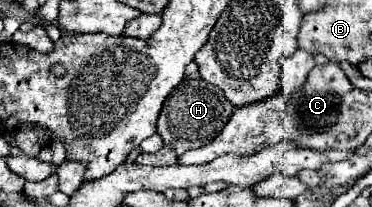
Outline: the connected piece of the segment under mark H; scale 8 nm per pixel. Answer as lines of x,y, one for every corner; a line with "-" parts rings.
202,78
196,80
184,80
180,82
172,94
166,98
160,118
158,118
158,134
164,140
164,146
172,148
178,156
182,156
188,150
200,148
206,142
212,142
226,122
230,120
230,114
234,112
234,106
226,100
222,90
218,86
204,82

